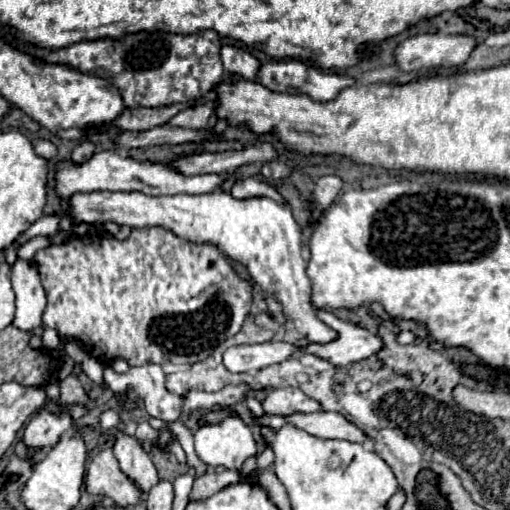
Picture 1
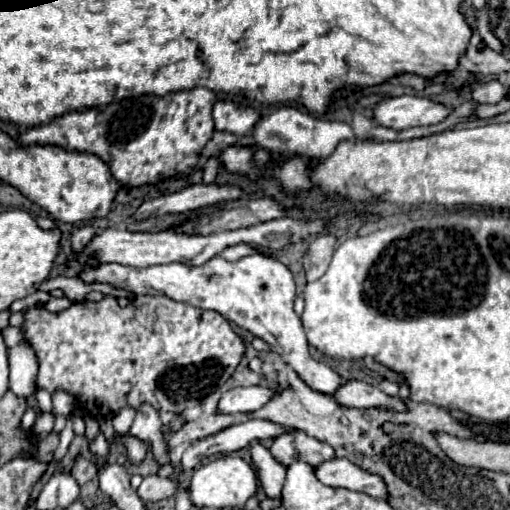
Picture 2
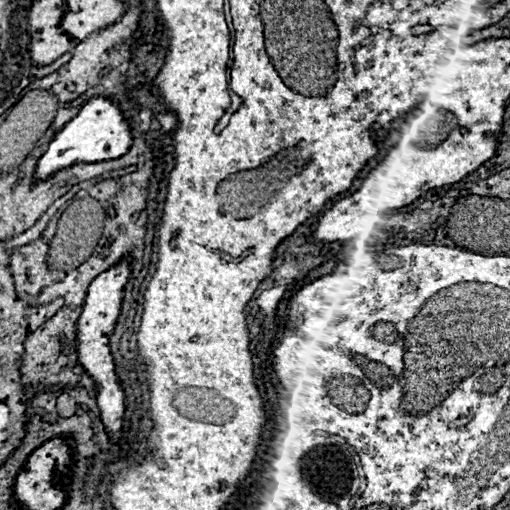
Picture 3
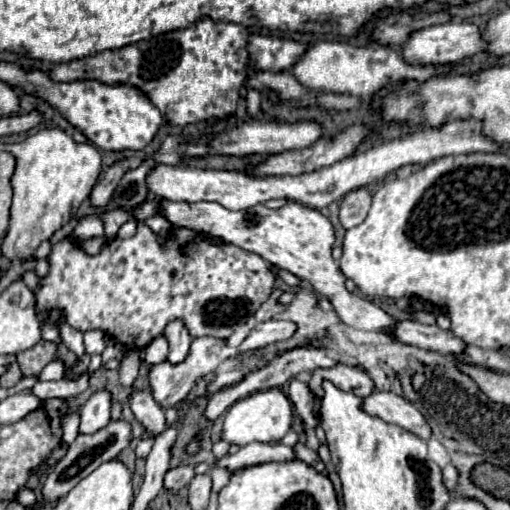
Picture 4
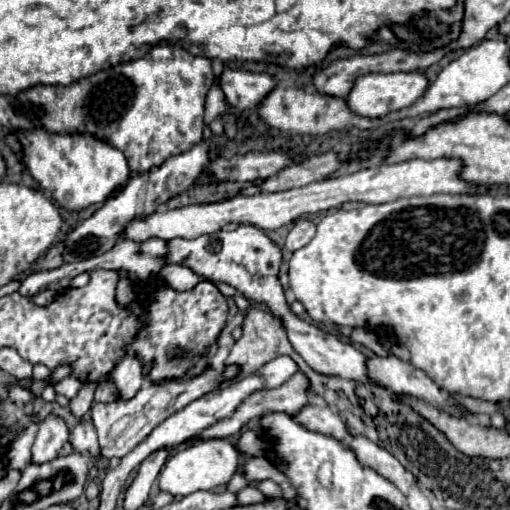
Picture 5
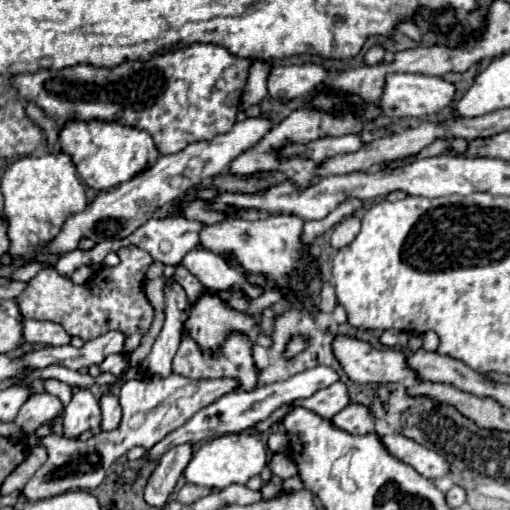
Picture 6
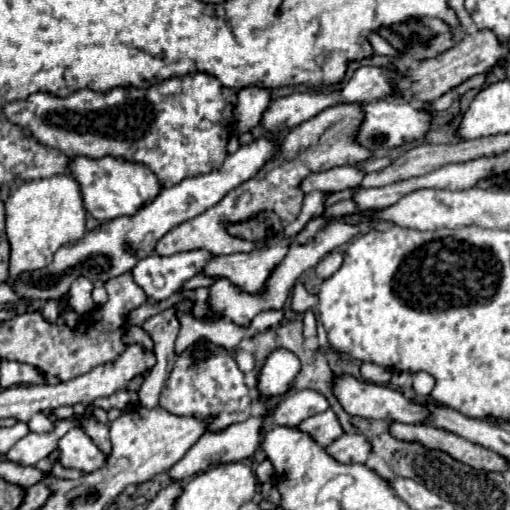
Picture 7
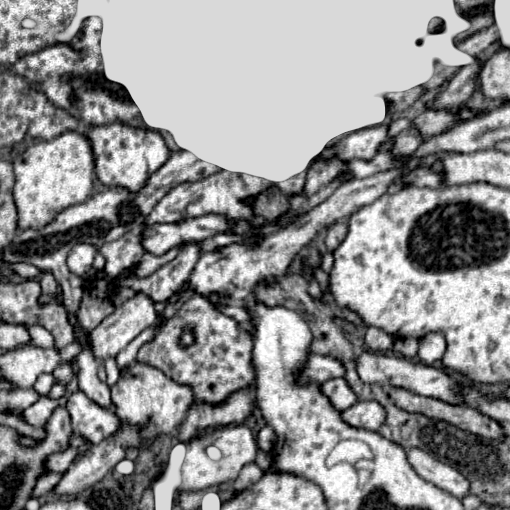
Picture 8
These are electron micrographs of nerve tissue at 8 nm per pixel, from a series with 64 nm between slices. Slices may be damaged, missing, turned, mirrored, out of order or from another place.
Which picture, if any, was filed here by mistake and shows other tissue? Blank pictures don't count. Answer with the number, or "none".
3

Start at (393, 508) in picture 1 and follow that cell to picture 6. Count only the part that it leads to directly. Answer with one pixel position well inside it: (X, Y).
(455, 497)

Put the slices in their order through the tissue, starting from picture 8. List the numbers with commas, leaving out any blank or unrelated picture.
8, 7, 6, 5, 4, 2, 1

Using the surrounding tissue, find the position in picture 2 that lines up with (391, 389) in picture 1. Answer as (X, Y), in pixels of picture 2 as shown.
(389, 438)

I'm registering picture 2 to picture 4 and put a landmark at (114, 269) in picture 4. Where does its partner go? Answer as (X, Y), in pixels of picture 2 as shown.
(81, 329)

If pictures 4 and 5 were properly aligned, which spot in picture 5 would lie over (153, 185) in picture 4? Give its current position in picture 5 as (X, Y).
(115, 234)

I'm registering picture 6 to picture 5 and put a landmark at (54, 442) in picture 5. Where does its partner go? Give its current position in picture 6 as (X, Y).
(81, 423)

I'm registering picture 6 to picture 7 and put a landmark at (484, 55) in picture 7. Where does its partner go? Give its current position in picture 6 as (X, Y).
(492, 31)

